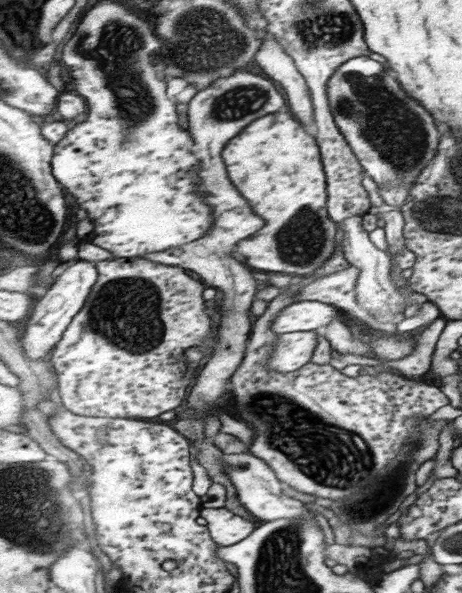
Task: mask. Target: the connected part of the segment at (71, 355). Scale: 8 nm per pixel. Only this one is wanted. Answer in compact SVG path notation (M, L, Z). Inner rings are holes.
M111 259L107 261L96 262L98 269L98 281L93 286L90 296L87 298L85 307L74 317L74 320L65 330L62 340L55 346L54 352L51 353L49 359L54 363L58 373L60 401L63 407L77 415L85 415L88 418L125 418L125 419L153 419L168 411L177 409L185 395L187 395L187 387L194 385L193 379L197 377L197 371L201 367L201 355L205 357L205 349L203 349L203 339L210 334L211 317L205 313L207 305L205 305L205 285L201 281L195 281L193 277L189 277L181 267L169 267L169 265L161 265L161 263L153 263L151 259Z

